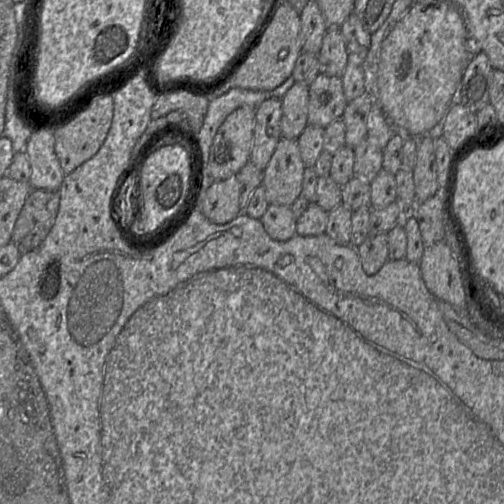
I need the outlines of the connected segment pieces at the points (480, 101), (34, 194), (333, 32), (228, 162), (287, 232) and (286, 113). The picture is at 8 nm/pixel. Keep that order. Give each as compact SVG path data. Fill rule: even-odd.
M481 51L469 60L459 84L459 95L455 102L461 103L473 113L490 103L490 88L493 68Z
M31 190L12 231L11 241L20 254L37 248L44 241L55 222L59 200L59 190Z
M328 26L318 53L319 72L328 76L342 77L348 53L340 26Z
M241 105L219 127L209 152L208 168L214 180L224 180L250 161L256 107Z
M269 204L260 218L269 236L278 241L286 241L296 234L296 217L291 206Z
M295 82L281 100L281 136L298 139L308 125L309 86Z

